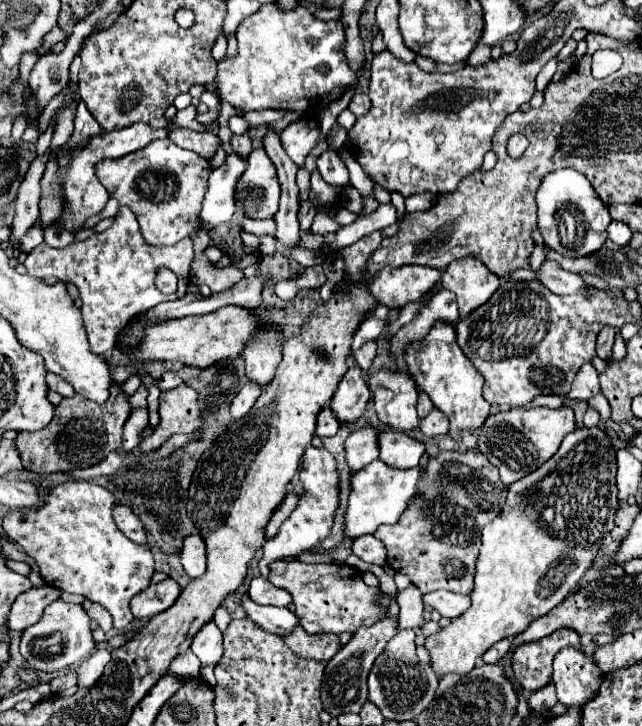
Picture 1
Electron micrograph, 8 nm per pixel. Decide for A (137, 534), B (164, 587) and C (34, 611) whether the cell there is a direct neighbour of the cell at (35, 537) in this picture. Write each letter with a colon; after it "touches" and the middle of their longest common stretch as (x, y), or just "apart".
A: touches (121, 532)
B: touches (132, 598)
C: touches (54, 587)

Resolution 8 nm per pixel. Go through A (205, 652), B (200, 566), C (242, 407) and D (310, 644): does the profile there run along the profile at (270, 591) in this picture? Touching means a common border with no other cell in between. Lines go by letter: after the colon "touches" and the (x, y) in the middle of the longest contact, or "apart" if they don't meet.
A: apart
B: apart
C: apart
D: apart

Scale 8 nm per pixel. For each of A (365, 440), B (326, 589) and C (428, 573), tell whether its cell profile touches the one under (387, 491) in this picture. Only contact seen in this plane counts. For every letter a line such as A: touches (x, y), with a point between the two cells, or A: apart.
A: touches (366, 464)
B: apart
C: touches (407, 507)

